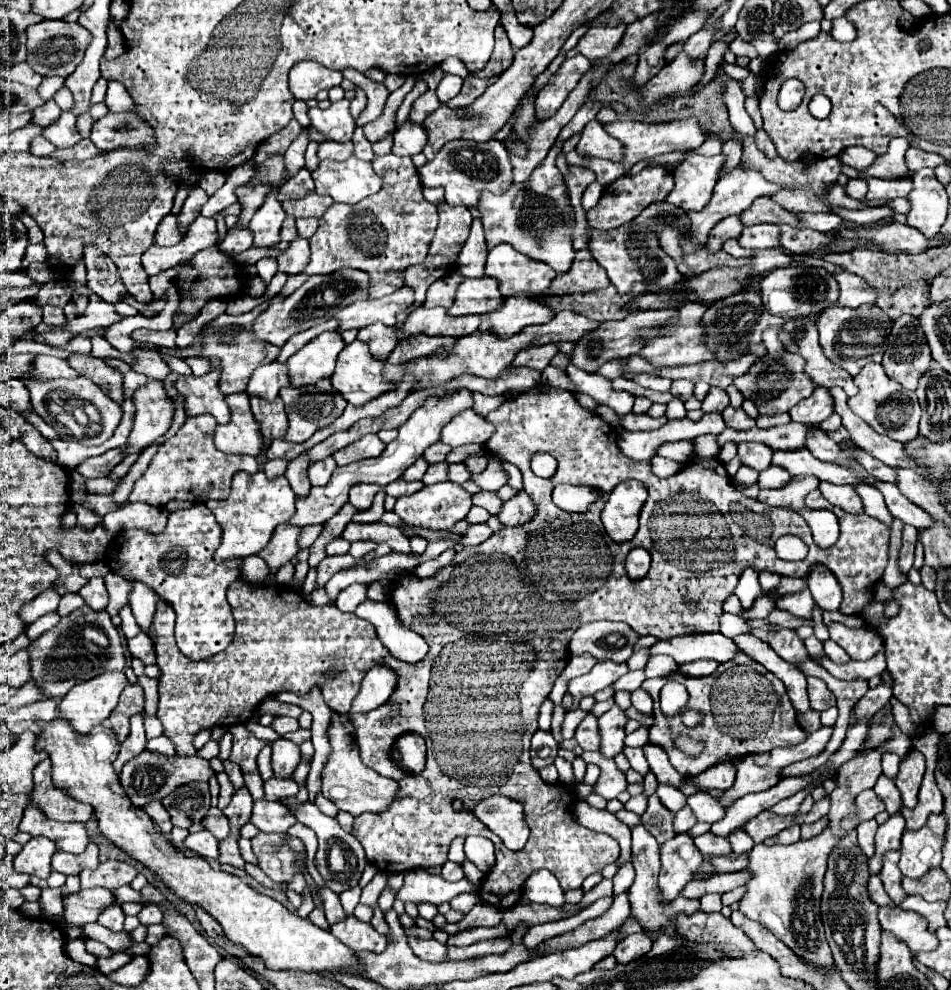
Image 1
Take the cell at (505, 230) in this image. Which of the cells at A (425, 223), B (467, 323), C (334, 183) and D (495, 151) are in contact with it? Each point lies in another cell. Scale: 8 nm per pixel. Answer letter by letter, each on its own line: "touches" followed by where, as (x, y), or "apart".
A: apart
B: apart
C: apart
D: touches (492, 193)

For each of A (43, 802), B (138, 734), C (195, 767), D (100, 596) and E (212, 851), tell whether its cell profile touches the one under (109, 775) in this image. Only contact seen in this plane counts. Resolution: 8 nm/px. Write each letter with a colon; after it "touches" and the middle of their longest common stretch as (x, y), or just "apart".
A: touches (66, 794)
B: touches (115, 759)
C: touches (127, 795)
D: apart
E: touches (204, 857)

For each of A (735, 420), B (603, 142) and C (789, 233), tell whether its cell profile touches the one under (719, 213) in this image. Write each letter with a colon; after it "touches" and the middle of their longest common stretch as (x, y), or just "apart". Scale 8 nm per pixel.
A: apart
B: apart
C: apart

